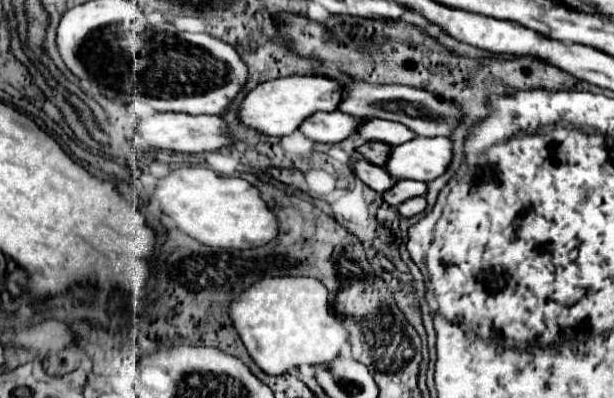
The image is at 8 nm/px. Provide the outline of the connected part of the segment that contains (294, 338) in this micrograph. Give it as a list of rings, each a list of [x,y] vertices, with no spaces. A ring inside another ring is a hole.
[[[311,276],[263,278],[227,304],[233,328],[241,336],[249,356],[267,374],[285,374],[287,366],[329,364],[349,340],[341,320],[329,310],[327,288]]]

